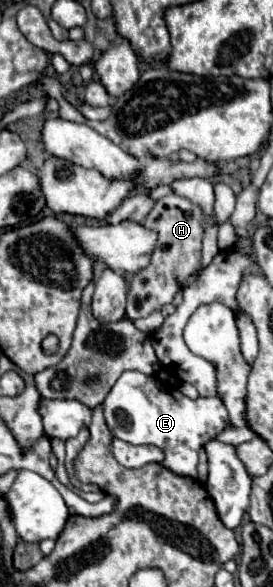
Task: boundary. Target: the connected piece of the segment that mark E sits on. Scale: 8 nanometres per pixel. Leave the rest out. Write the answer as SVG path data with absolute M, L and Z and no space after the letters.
M124 371L104 399L104 415L114 437L132 445L154 445L164 453L162 465L176 475L198 479L198 449L228 427L226 407L218 397L184 397L154 375Z

